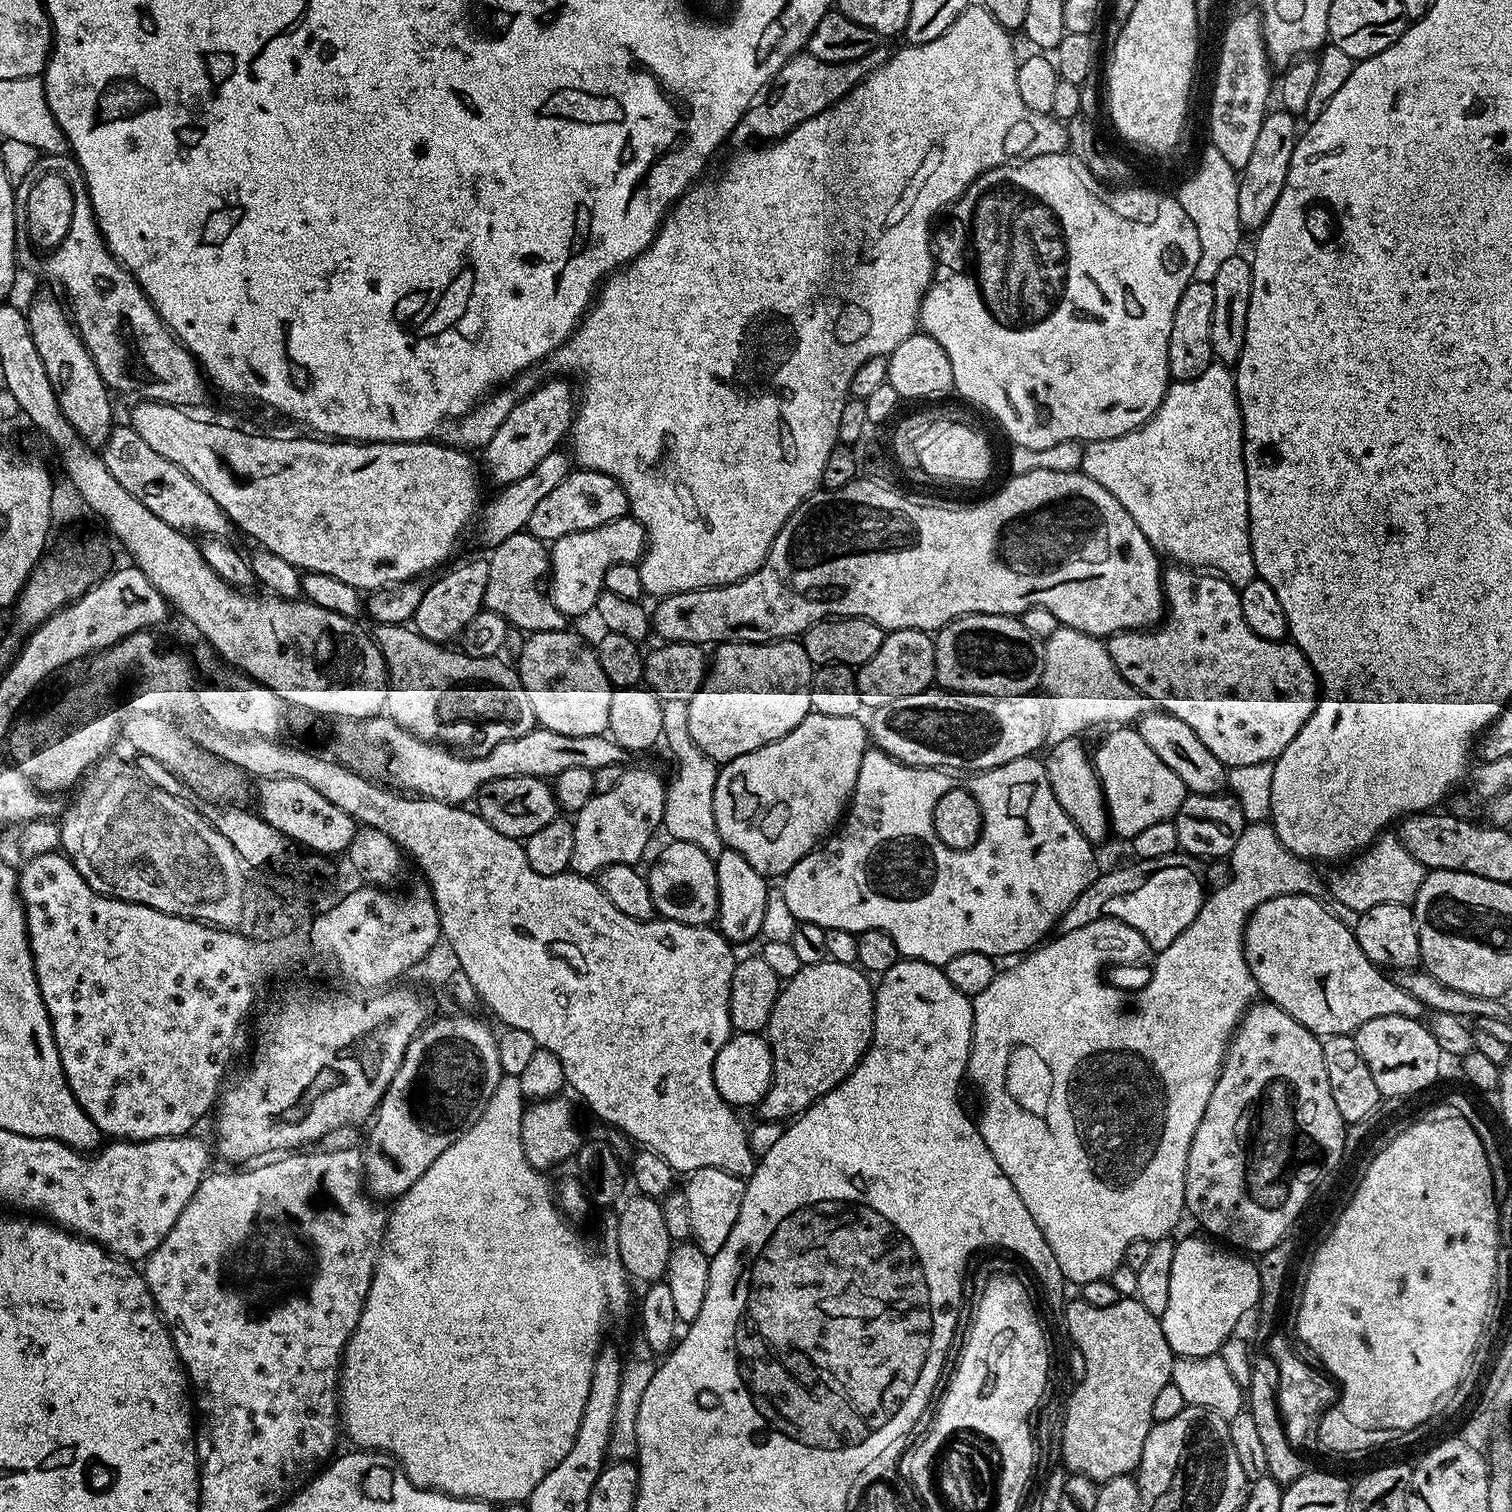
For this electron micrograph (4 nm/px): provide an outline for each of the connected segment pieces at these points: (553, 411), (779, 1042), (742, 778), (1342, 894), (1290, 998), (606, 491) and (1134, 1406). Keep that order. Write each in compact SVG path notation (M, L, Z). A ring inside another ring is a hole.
M548 380L541 388L533 390L529 396L521 395L516 401L516 405L510 410L510 414L502 422L502 426L498 426L498 430L490 438L490 442L484 445L482 455L484 455L484 464L482 460L482 468L490 479L496 483L496 486L513 484L518 482L518 478L526 478L526 474L530 474L530 470L534 470L534 466L538 466L538 462L542 462L542 458L546 454L557 451L561 447L560 439L567 437L570 427L574 419L574 388L571 388L564 380Z
M825 958L818 964L801 966L786 980L774 1002L766 1029L766 1041L772 1052L772 1082L758 1105L761 1121L784 1122L795 1117L825 1096L831 1088L839 1086L860 1063L872 1043L872 1019L876 1005L873 981L867 979L871 980L856 964L843 964Z
M811 711L806 718L802 718L802 722L798 722L798 726L794 726L794 730L790 730L790 734L786 734L750 754L742 754L738 758L727 761L719 769L713 790L714 822L717 823L718 834L723 843L727 847L733 848L738 854L742 854L742 858L746 858L746 862L750 862L750 866L754 866L754 870L758 870L761 876L765 878L783 877L784 873L792 869L807 852L811 852L813 848L817 847L841 823L852 799L854 786L858 782L858 766L862 764L862 758L869 744L868 729L860 716L834 718L834 714L818 714Z
M1392 835L1381 837L1368 850L1370 856L1364 857L1352 870L1350 876L1340 876L1332 884L1337 900L1354 914L1373 909L1376 905L1411 905L1424 881L1426 869Z
M1298 892L1270 898L1262 902L1262 906L1258 906L1248 919L1248 925L1244 927L1244 956L1263 999L1286 1010L1290 1018L1302 1022L1306 1030L1321 1038L1352 1036L1357 1028L1370 1022L1370 1018L1409 1016L1411 1020L1420 1020L1426 1012L1424 1004L1407 992L1400 982L1392 981L1388 977L1391 975L1381 971L1370 958L1366 958L1362 946L1358 946L1355 931L1349 925L1347 928L1316 898L1315 895Z
M572 470L567 478L558 482L558 486L554 486L554 490L550 490L550 494L546 494L534 507L526 528L540 540L551 542L578 530L594 530L594 526L614 522L629 515L629 512L624 488L615 478L601 472Z
M1120 1298L1116 1304L1105 1309L1083 1302L1069 1303L1062 1312L1066 1332L1076 1332L1072 1340L1080 1340L1079 1348L1084 1348L1084 1356L1092 1356L1092 1364L1088 1364L1088 1376L1082 1378L1075 1399L1070 1400L1071 1411L1068 1415L1067 1441L1062 1446L1062 1464L1069 1473L1088 1476L1097 1482L1127 1476L1139 1469L1142 1446L1146 1446L1146 1438L1154 1423L1154 1398L1158 1398L1162 1386L1170 1383L1169 1373L1165 1370L1171 1369L1174 1353L1162 1334L1160 1321L1154 1313L1146 1310L1146 1306L1140 1304L1139 1299L1131 1299Z

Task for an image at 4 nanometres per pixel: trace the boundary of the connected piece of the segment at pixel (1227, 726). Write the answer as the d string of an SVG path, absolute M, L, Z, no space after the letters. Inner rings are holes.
M1168 567L1162 572L1166 601L1162 623L1151 630L1117 632L1107 637L1108 654L1118 674L1153 705L1186 722L1210 753L1229 769L1254 766L1254 762L1267 760L1275 762L1316 709L1315 670L1295 644L1267 640L1250 630L1242 614L1239 591L1224 576L1212 570Z

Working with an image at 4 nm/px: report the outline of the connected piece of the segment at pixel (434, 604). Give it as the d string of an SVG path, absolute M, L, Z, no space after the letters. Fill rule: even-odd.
M487 559L468 560L457 568L451 568L447 569L449 572L445 576L438 577L432 585L429 583L425 587L414 615L416 631L432 641L447 642L451 636L460 636L484 608L484 594L488 581Z

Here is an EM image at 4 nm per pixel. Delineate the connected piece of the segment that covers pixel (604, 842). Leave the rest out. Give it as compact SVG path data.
M628 768L620 773L610 790L596 792L575 813L571 821L572 850L567 867L577 876L591 877L606 866L615 864L639 865L652 835L663 822L665 781L652 768Z

